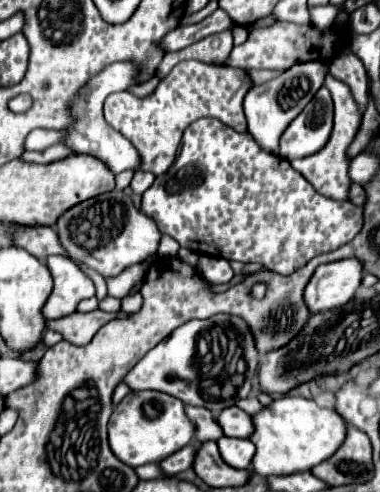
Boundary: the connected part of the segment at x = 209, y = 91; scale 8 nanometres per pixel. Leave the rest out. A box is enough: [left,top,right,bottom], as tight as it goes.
[104,61,250,175]

